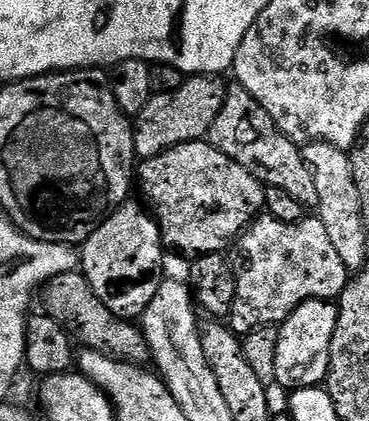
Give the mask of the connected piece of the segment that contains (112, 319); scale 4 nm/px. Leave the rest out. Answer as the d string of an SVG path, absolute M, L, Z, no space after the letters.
M68 270L65 274L57 274L43 285L42 296L42 311L49 318L56 320L62 328L67 329L68 333L77 340L79 338L84 349L100 352L114 360L124 360L126 364L143 366L148 363L146 338L143 336L140 325L117 318L117 314L113 314L113 310L109 310L105 302L97 298L97 294L93 294L82 271Z

